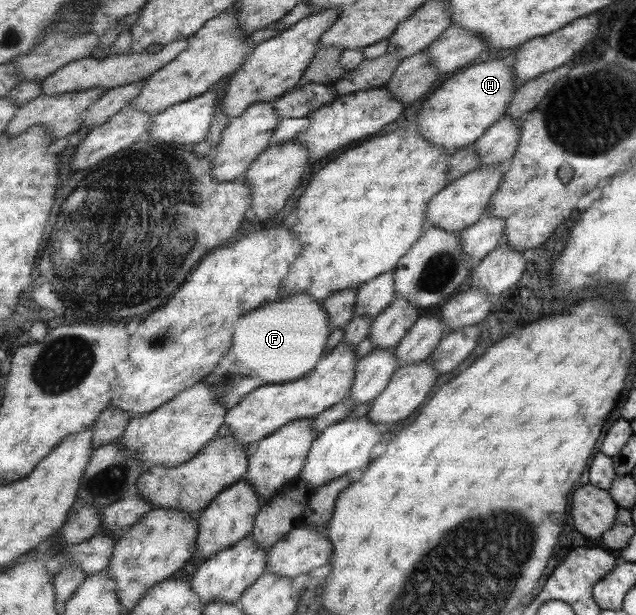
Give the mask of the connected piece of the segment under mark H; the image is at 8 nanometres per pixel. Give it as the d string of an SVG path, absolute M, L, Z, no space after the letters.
M488 59L484 62L476 63L467 68L462 73L448 78L429 99L424 103L422 110L416 117L416 131L434 145L440 145L444 149L450 149L452 152L466 148L480 139L487 129L505 116L508 105L511 104L512 96L518 85L514 77L514 69L504 63L504 59Z

